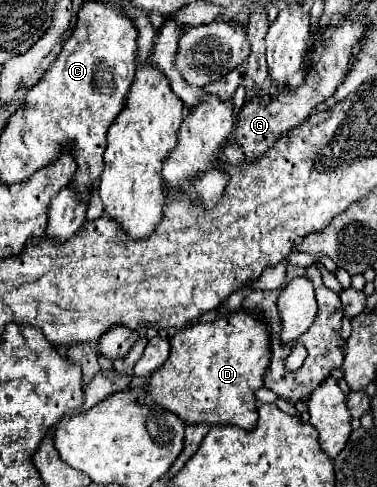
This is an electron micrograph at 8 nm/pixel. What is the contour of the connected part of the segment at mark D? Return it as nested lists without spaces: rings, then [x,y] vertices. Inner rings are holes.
[[[238,310],[232,314],[224,314],[214,322],[186,326],[186,330],[178,332],[170,340],[170,344],[170,358],[150,374],[144,405],[162,406],[176,414],[184,424],[232,424],[244,430],[254,430],[258,422],[254,392],[262,386],[264,372],[268,368],[268,330],[264,328],[264,324],[256,324],[256,320],[248,316],[248,312]]]

